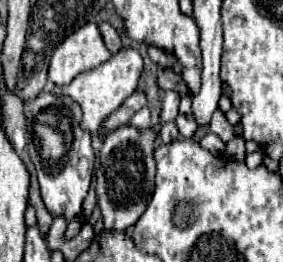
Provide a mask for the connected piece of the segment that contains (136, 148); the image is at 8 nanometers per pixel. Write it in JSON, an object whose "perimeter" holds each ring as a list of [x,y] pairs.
{"perimeter":[[[120,127],[112,131],[102,145],[100,153],[100,169],[96,171],[96,195],[98,205],[102,209],[102,219],[106,229],[128,229],[138,221],[144,213],[144,207],[150,203],[154,191],[154,173],[156,163],[152,157],[154,145],[154,131],[138,131],[134,127]]]}

